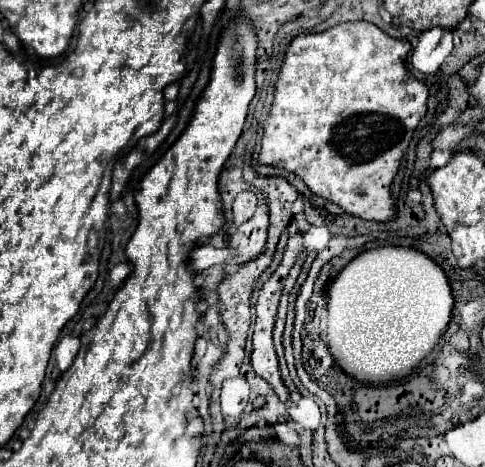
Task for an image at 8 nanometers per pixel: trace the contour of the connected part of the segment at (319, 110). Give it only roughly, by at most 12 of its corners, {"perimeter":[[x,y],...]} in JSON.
{"perimeter":[[298,34],[264,120],[278,166],[362,220],[426,114],[410,44]]}

